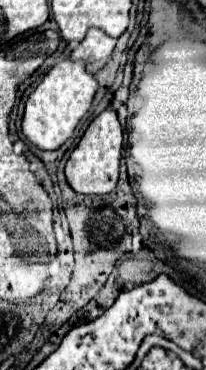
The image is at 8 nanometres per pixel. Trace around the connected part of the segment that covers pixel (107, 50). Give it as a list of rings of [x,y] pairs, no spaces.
[[[90,29],[84,41],[78,43],[78,47],[72,51],[70,57],[82,59],[86,63],[88,73],[98,73],[108,63],[114,47],[116,47],[116,39],[108,37],[100,29]]]

